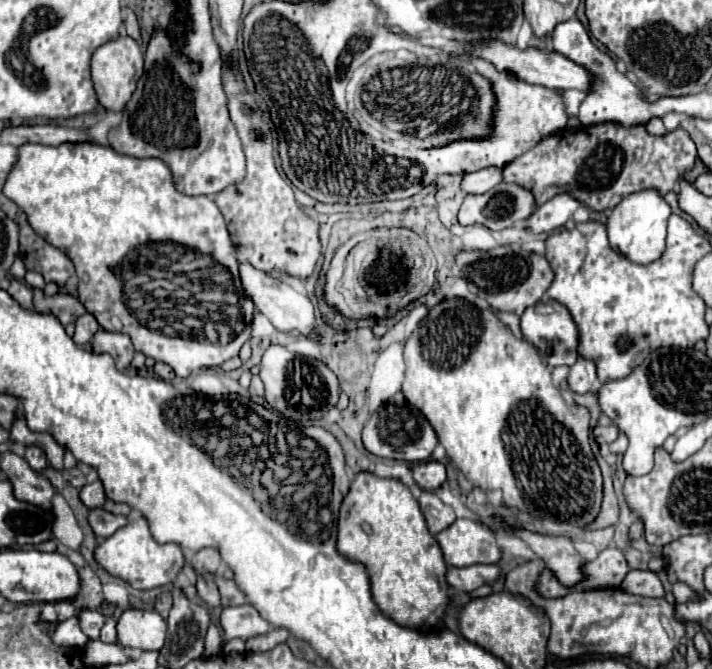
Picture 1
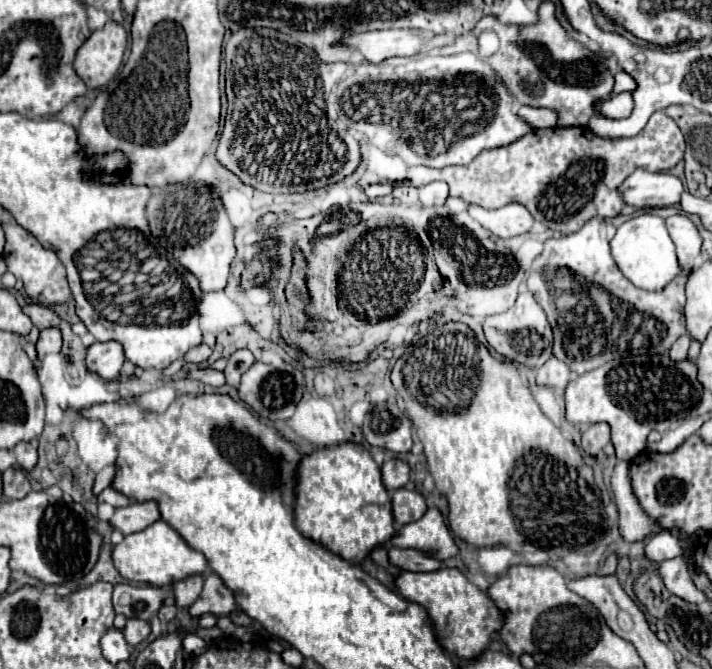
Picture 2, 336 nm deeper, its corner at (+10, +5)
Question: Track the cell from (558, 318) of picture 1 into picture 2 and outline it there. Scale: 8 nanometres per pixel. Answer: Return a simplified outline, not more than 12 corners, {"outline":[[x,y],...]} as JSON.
{"outline":[[530,291],[484,321],[484,335],[506,359],[530,367],[552,327]]}

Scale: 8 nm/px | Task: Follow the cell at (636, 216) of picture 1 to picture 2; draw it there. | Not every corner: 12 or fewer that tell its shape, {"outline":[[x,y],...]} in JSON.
{"outline":[[642,213],[610,241],[636,287],[660,291],[680,273],[664,219]]}

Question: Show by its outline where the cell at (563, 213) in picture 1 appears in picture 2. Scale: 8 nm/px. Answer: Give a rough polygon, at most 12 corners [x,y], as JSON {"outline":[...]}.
{"outline":[[516,203],[492,209],[470,213],[500,237],[528,233],[534,223]]}

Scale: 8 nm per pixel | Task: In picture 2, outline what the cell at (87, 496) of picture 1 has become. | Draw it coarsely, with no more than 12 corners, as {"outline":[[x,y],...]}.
{"outline":[[108,465],[94,479],[94,495],[100,495],[114,479],[114,465]]}

